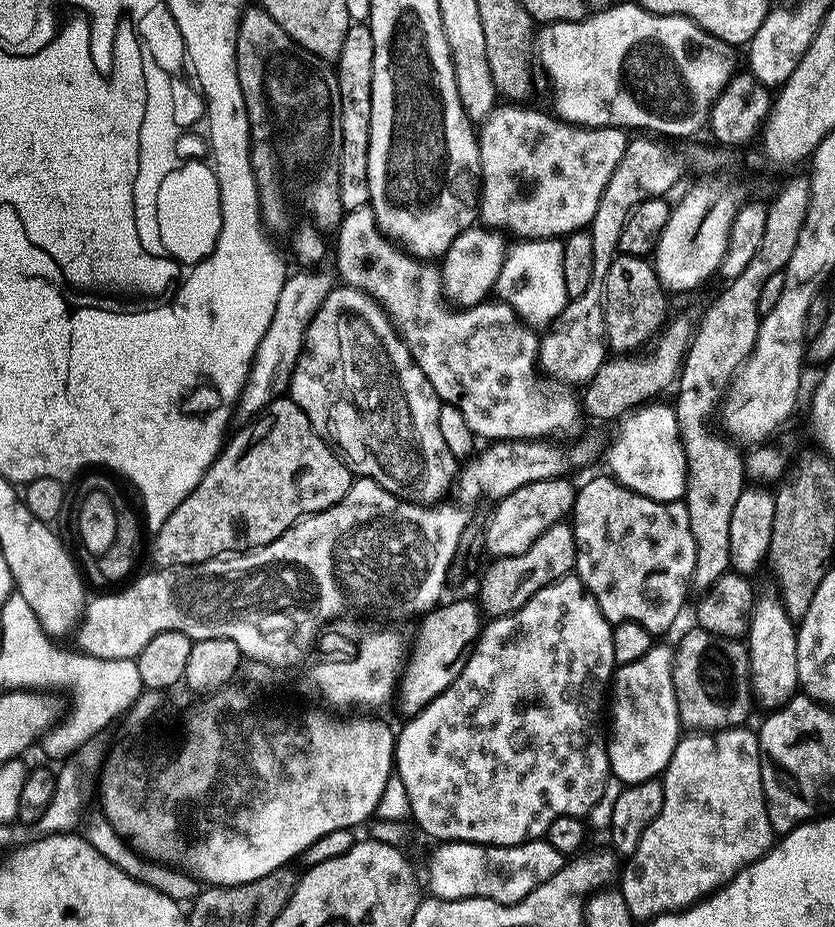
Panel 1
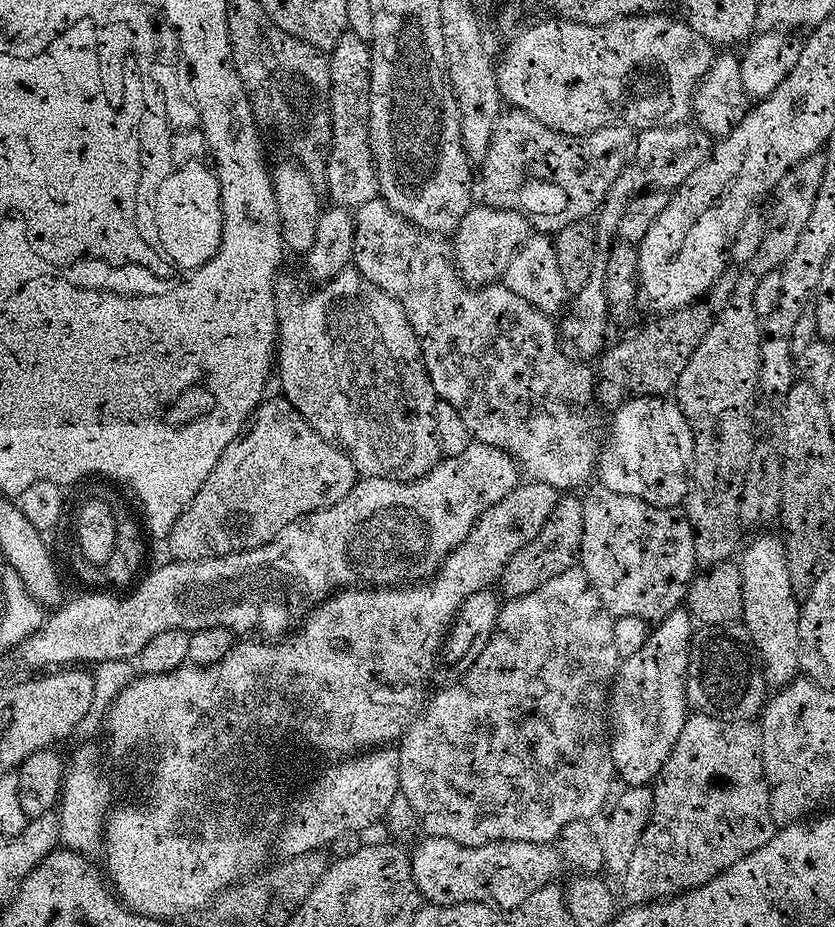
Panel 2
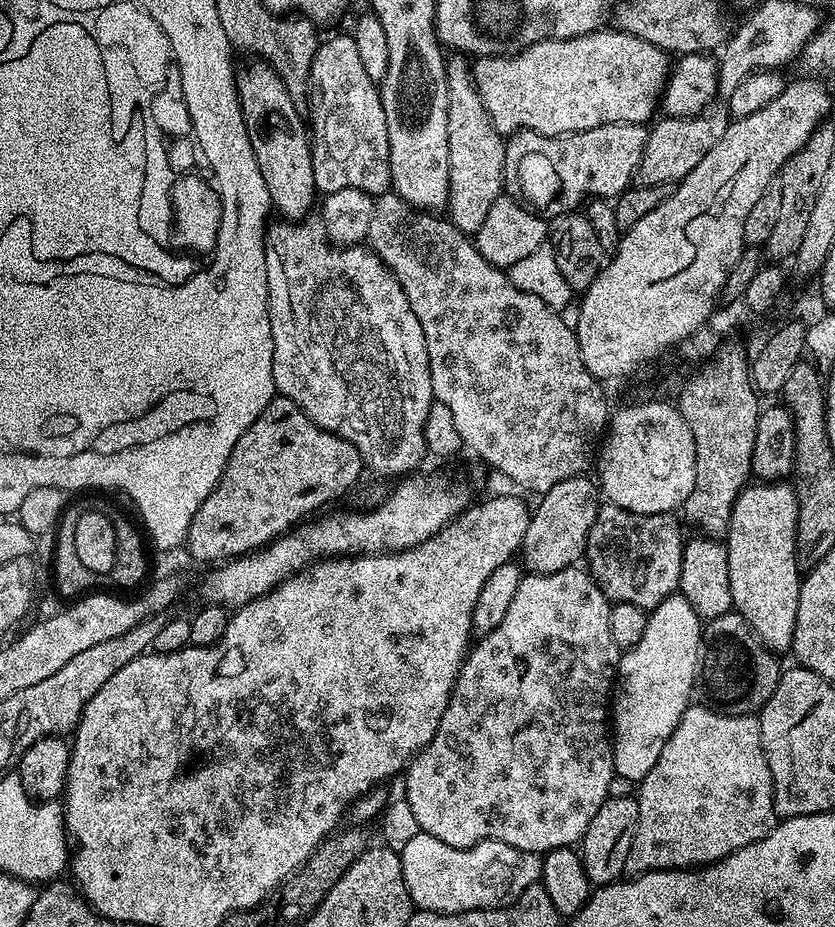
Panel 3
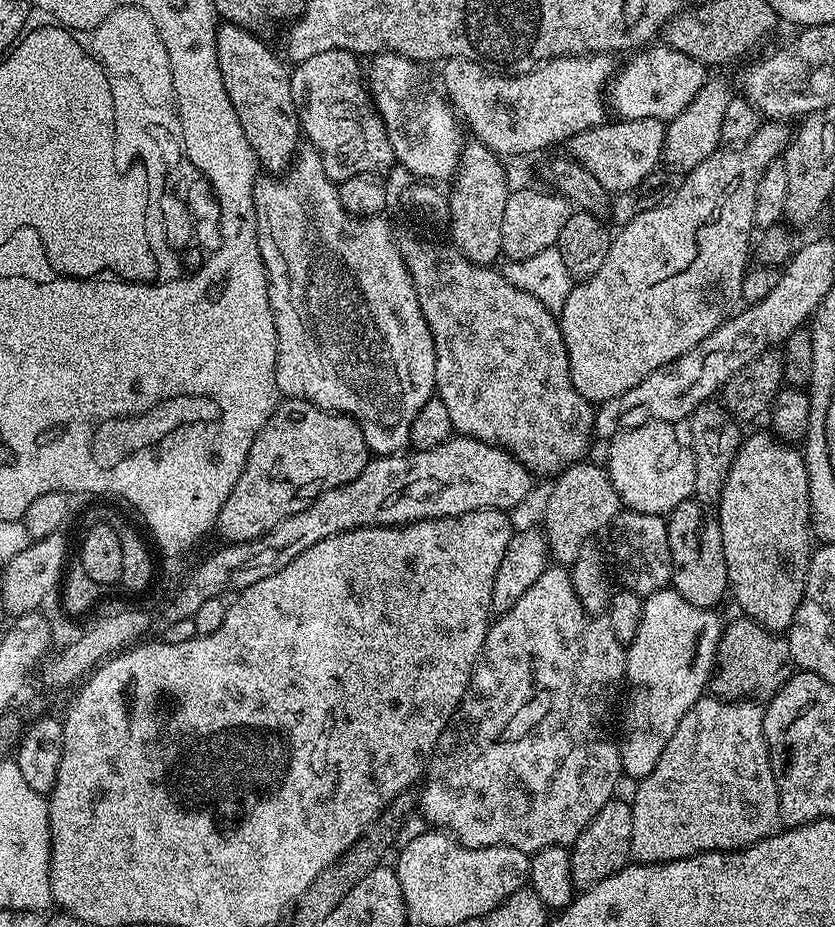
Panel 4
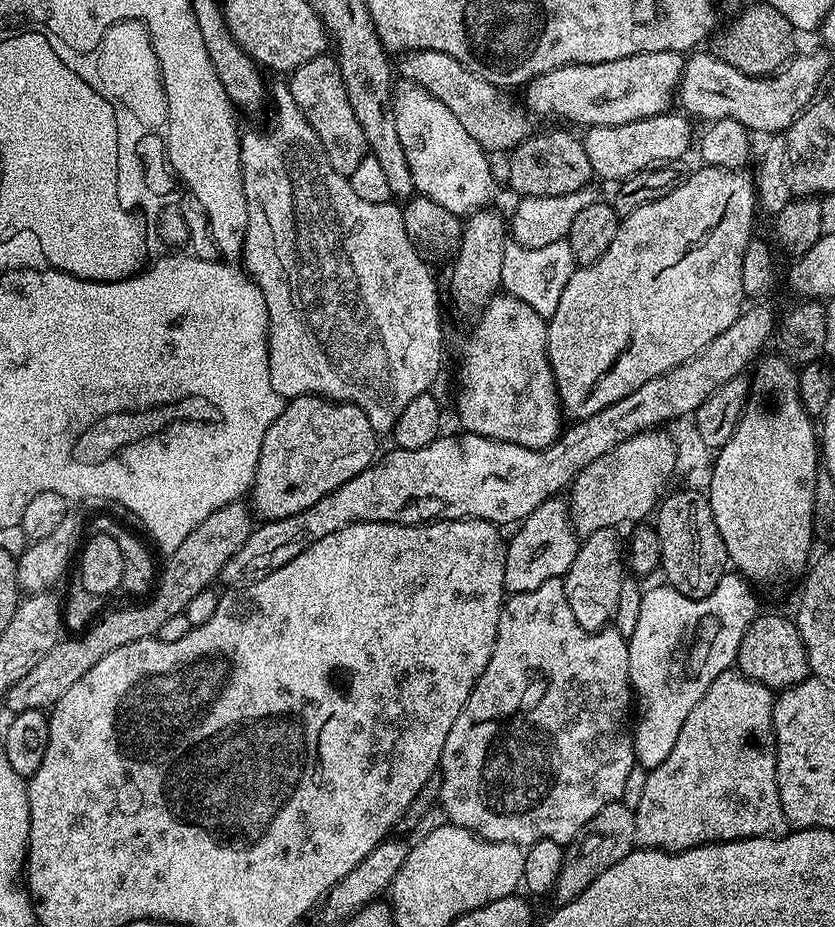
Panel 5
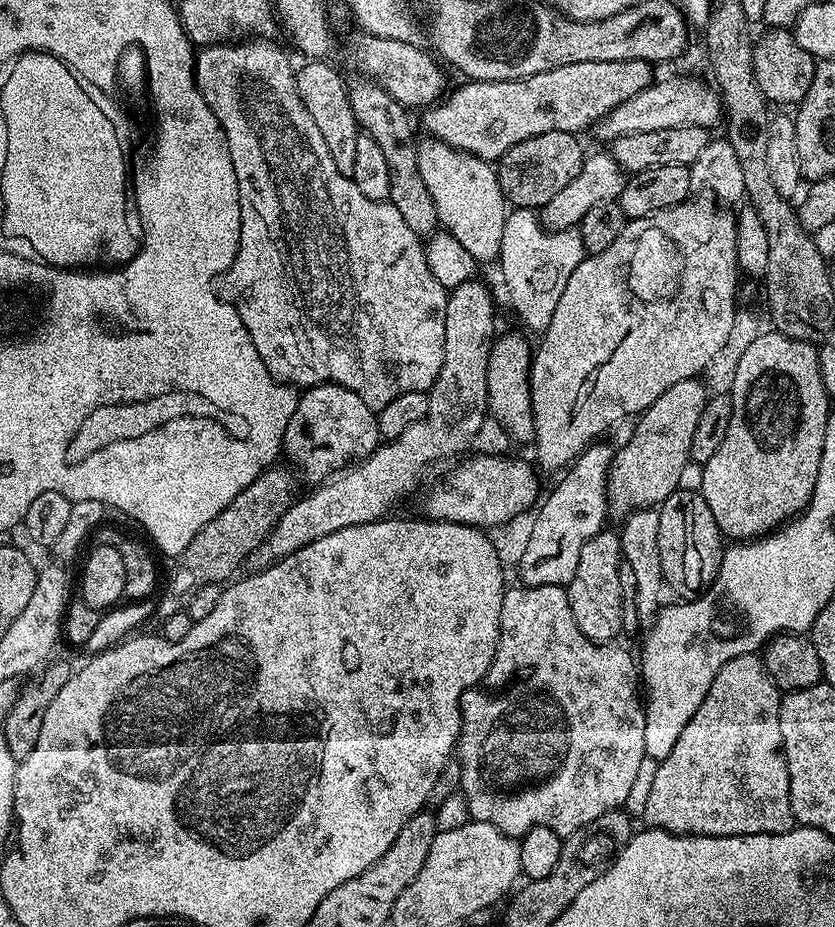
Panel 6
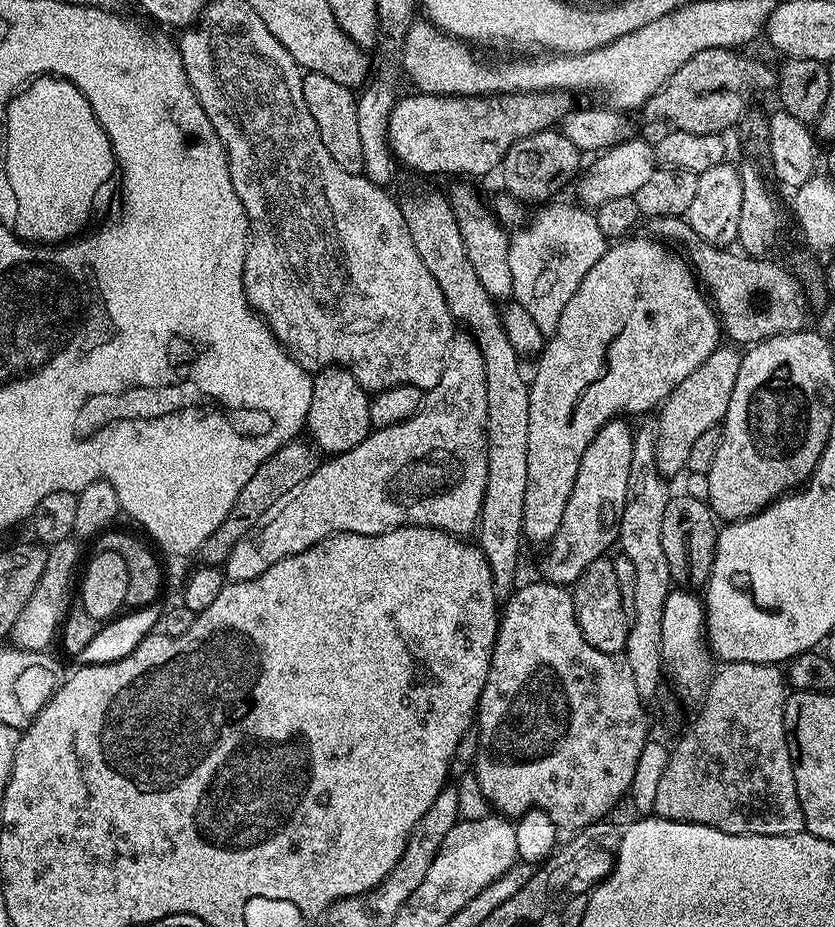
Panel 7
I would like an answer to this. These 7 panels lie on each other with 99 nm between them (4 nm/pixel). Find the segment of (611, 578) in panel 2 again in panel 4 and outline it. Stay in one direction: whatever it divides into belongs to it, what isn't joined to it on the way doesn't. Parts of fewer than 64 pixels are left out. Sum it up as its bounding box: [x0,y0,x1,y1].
[612,510,672,598]

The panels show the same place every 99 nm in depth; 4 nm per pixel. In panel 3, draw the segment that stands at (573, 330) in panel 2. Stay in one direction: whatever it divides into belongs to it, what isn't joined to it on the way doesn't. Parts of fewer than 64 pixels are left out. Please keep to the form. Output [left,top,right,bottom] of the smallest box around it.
[635,107,730,186]

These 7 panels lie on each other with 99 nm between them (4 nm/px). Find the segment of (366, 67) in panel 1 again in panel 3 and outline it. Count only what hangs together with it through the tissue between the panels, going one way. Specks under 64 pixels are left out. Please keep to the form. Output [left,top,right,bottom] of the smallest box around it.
[306,35,390,198]

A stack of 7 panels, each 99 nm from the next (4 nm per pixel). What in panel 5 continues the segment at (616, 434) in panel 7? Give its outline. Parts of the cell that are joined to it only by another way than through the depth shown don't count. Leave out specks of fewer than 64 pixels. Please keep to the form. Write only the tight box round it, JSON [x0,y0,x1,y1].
[504,498,578,593]

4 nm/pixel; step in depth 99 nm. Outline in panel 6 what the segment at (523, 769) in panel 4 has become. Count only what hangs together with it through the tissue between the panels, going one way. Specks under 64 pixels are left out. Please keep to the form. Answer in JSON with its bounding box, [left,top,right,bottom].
[455,584,646,838]

